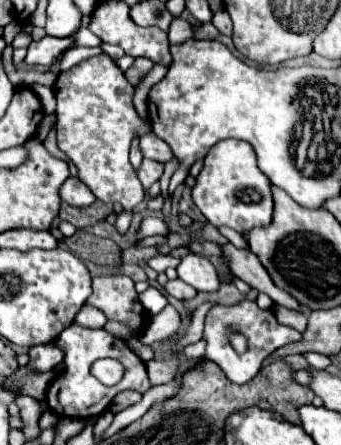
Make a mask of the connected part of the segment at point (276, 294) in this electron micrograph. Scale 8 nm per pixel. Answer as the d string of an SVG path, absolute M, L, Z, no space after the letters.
M226 243L220 249L222 249L222 255L228 259L228 267L230 267L230 273L234 277L242 279L252 289L266 293L276 305L282 305L282 307L288 307L288 309L298 309L300 307L296 303L296 299L292 299L292 295L288 295L286 291L280 291L272 283L270 275L266 273L266 269L262 267L262 263L258 261L258 257L252 251L236 249L232 243Z

